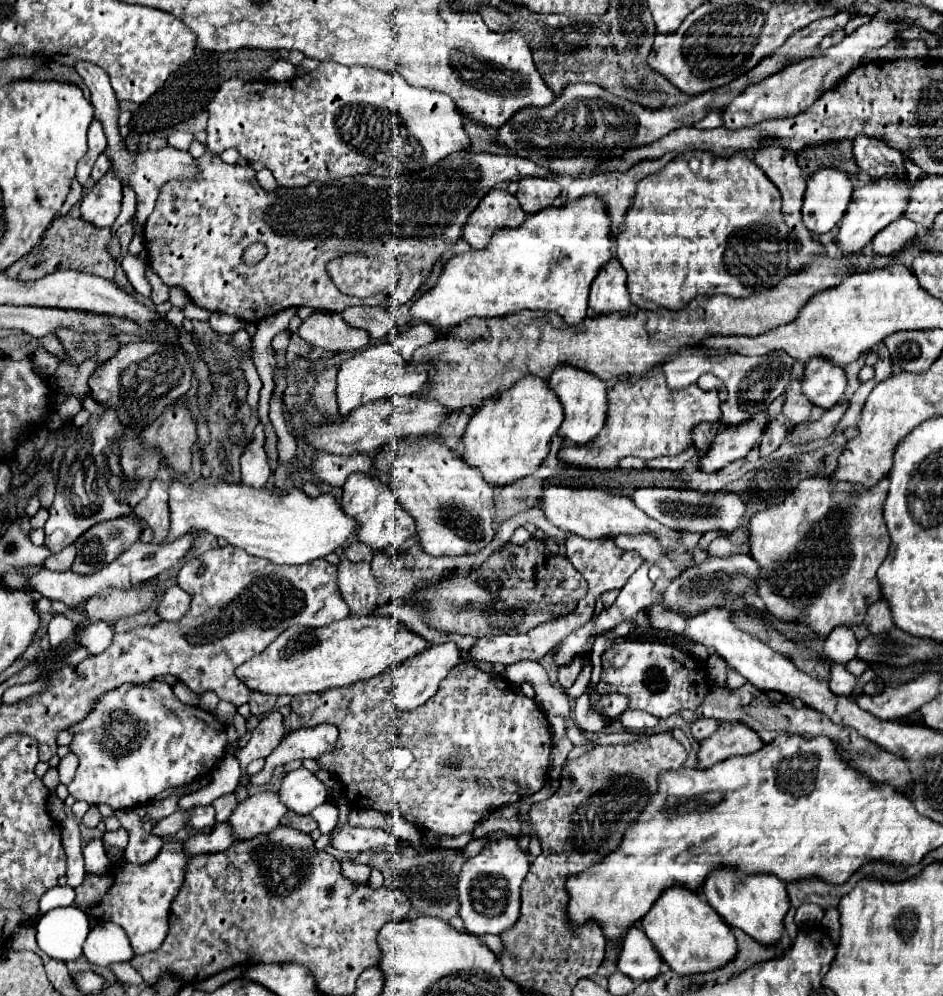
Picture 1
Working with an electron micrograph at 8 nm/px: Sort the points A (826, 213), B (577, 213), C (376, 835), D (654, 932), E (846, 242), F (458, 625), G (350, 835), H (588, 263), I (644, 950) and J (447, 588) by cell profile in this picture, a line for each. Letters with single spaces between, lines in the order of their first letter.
A
B H
C G
D
E
F J
I

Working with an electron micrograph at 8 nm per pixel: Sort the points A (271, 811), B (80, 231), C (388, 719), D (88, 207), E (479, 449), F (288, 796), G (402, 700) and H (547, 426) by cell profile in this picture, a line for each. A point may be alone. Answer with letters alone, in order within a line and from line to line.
A
B
C
D
E H
F
G

